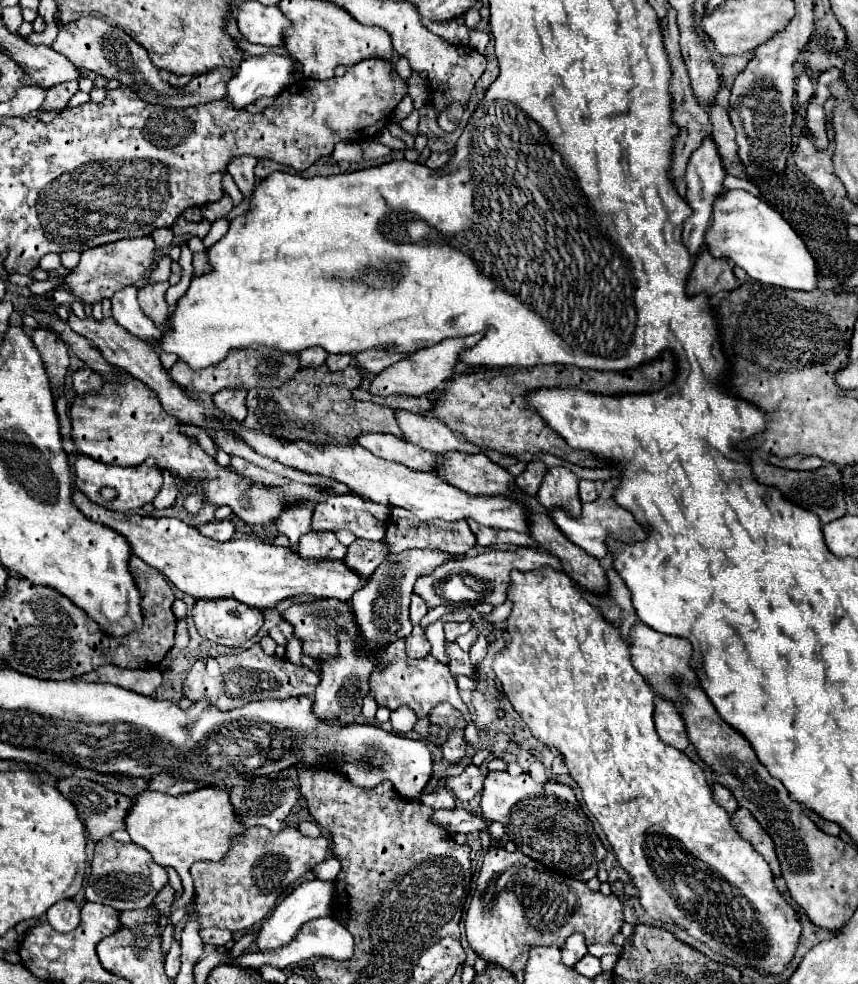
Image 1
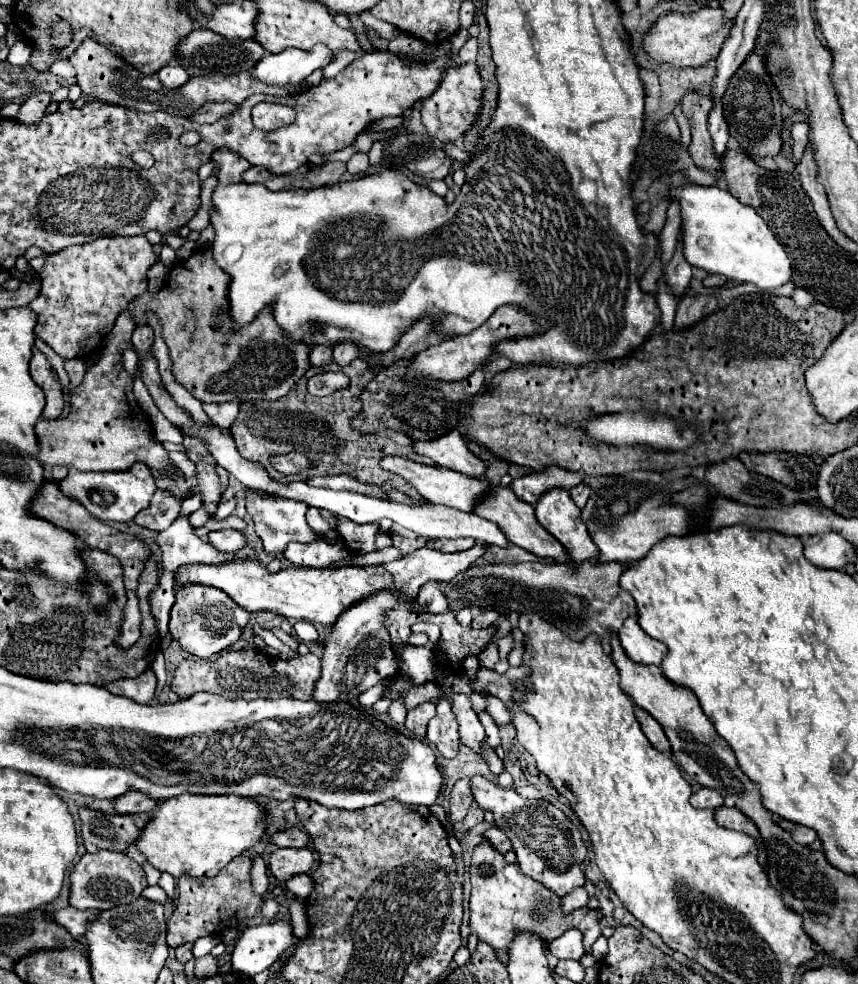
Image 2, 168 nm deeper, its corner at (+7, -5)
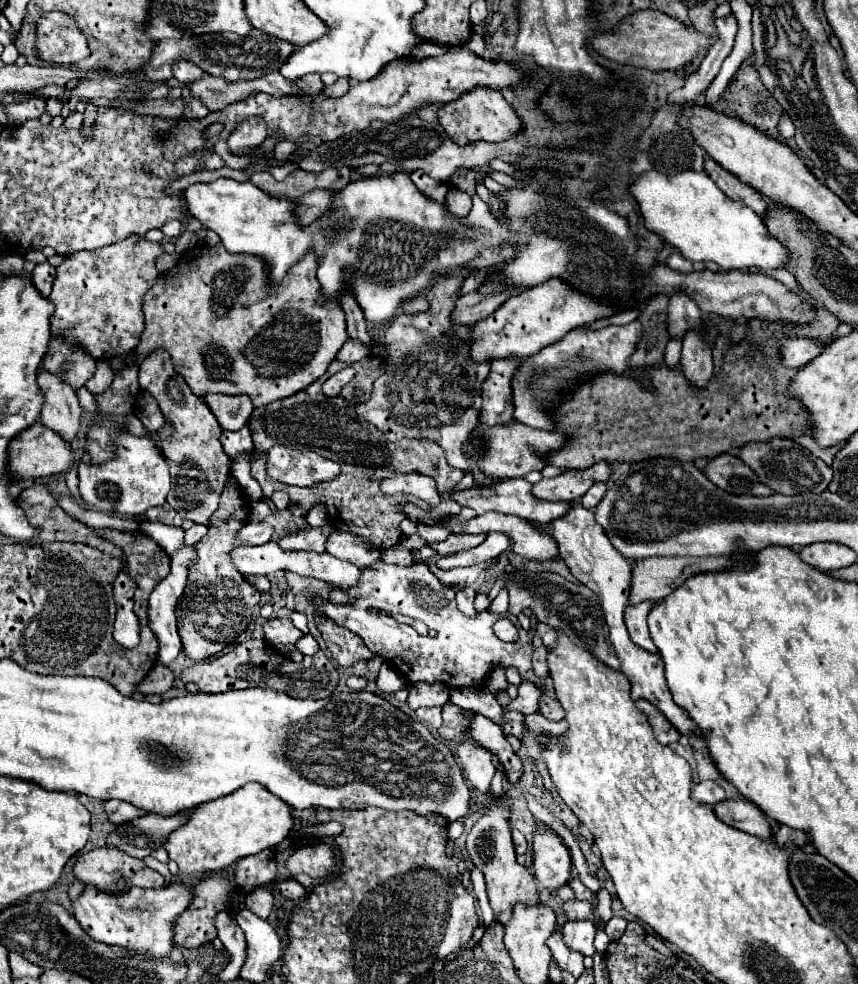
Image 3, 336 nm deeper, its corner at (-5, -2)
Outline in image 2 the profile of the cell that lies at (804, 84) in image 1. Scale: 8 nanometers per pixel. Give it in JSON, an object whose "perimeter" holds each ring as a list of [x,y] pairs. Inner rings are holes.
{"perimeter":[[[797,122],[790,128],[791,136],[793,138],[793,157],[792,160],[797,164],[802,156],[805,146],[808,142],[809,125],[805,125],[803,122]]]}

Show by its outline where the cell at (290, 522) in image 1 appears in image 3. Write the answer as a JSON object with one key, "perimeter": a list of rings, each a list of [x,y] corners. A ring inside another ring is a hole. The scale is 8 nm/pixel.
{"perimeter":[[[331,529],[327,537],[327,553],[331,553],[337,559],[347,559],[347,561],[357,561],[359,569],[369,567],[373,561],[379,559],[379,551],[369,545],[363,537],[357,535],[345,535],[337,529]]]}

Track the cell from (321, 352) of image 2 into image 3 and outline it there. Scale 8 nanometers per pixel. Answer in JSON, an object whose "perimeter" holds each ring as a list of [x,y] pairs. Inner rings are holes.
{"perimeter":[[[347,339],[347,343],[339,349],[337,353],[337,361],[343,361],[343,363],[355,363],[355,361],[361,361],[363,357],[367,357],[371,353],[369,347],[361,345],[359,341],[353,341],[353,339]]]}

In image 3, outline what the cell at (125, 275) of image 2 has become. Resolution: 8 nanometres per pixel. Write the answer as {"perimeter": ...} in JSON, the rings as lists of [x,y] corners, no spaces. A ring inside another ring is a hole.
{"perimeter":[[[127,237],[113,245],[105,245],[93,251],[77,251],[63,259],[57,267],[57,277],[53,281],[53,291],[47,297],[55,305],[51,317],[51,337],[63,339],[69,345],[83,347],[93,359],[107,361],[117,355],[125,355],[137,347],[143,331],[143,295],[157,283],[159,271],[155,261],[163,255],[161,243],[151,243],[145,237]]]}

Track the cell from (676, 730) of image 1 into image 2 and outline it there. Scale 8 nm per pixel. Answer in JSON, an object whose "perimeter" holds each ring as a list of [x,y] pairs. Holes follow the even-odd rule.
{"perimeter":[[[635,708],[635,718],[637,718],[637,722],[641,724],[643,734],[645,734],[645,736],[649,738],[649,742],[653,744],[653,748],[657,748],[659,752],[663,752],[665,756],[671,756],[671,744],[669,744],[669,740],[667,740],[667,736],[665,736],[661,724],[659,724],[653,716],[649,716],[649,712],[645,712],[645,710],[641,710],[641,708]]]}

